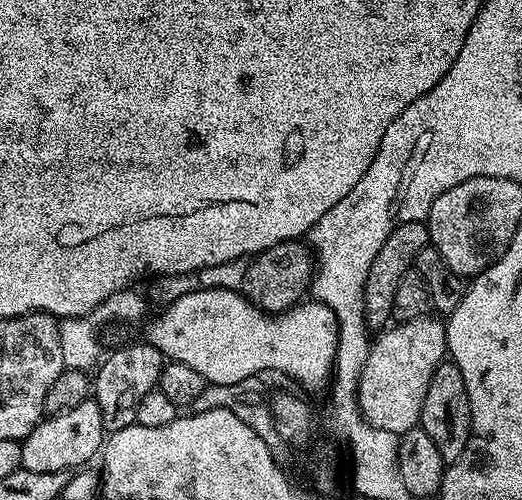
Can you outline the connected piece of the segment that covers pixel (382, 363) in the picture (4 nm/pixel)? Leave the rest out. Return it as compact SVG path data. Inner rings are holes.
M437 316L416 318L410 322L397 322L380 331L372 339L367 356L367 364L363 364L363 372L359 376L357 389L357 406L372 429L383 434L403 435L420 423L423 412L423 400L427 397L427 384L431 384L431 376L435 376L435 368L446 361L445 322Z

